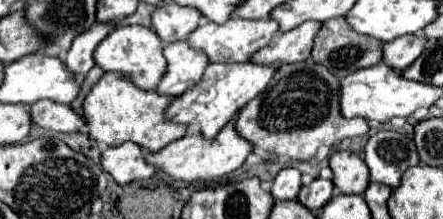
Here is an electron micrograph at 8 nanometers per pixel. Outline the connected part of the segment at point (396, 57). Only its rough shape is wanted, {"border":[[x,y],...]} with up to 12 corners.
{"border":[[401,36],[385,48],[383,62],[403,72],[421,56],[427,38]]}

